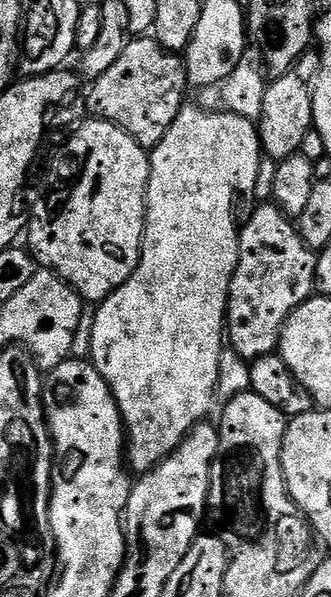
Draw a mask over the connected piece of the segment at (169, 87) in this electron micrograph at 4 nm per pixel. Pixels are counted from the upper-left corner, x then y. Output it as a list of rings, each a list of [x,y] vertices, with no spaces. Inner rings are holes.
[[[136,37],[129,41],[122,57],[102,73],[87,88],[89,116],[105,119],[118,125],[138,145],[145,149],[156,147],[162,137],[176,120],[184,100],[186,72],[184,60],[177,52],[167,51],[162,44],[152,37]]]

